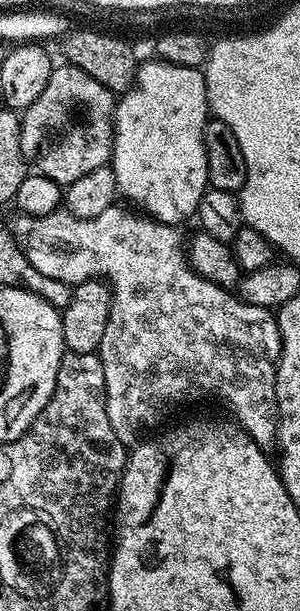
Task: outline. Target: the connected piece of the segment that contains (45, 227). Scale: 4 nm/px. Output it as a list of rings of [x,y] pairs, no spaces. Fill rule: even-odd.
[[[120,204],[109,206],[99,216],[94,218],[77,218],[68,210],[62,208],[54,214],[42,218],[34,218],[28,223],[29,231],[23,238],[23,257],[27,259],[43,276],[51,276],[60,282],[70,284],[87,282],[90,280],[104,280],[113,292],[113,305],[115,307],[115,320],[107,324],[107,332],[103,332],[103,340],[99,357],[105,373],[105,403],[107,416],[111,420],[111,428],[115,428],[115,436],[126,444],[138,441],[144,430],[165,422],[180,406],[189,406],[192,402],[205,402],[210,398],[213,402],[222,402],[234,414],[236,425],[248,432],[251,440],[263,448],[272,447],[277,440],[277,359],[281,357],[281,333],[277,327],[277,320],[272,310],[265,310],[262,306],[253,306],[250,302],[241,301],[236,293],[219,288],[211,280],[197,273],[190,265],[187,253],[187,242],[181,239],[181,234],[176,225],[158,222],[149,216],[142,216],[132,209],[124,210]]]

